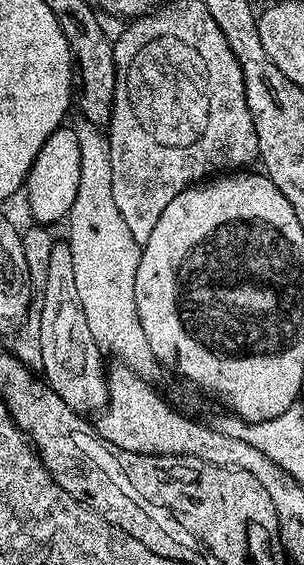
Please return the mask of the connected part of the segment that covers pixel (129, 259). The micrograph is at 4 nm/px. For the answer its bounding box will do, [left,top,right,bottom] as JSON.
[67,124,159,381]

